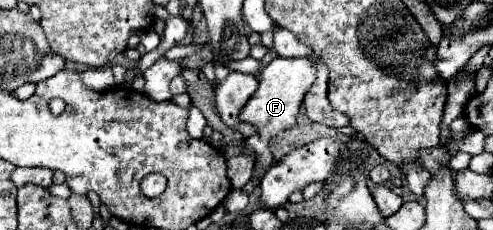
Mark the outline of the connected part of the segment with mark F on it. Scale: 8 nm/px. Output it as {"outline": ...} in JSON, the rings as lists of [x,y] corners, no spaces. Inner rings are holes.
{"outline":[[[276,57],[266,65],[266,69],[260,71],[258,89],[248,99],[248,103],[240,109],[240,121],[256,127],[256,133],[246,139],[246,147],[250,151],[254,151],[256,157],[258,157],[254,175],[258,175],[260,169],[264,173],[270,167],[270,163],[274,161],[272,153],[268,151],[268,143],[272,139],[270,135],[278,135],[278,133],[294,127],[302,99],[304,99],[306,91],[310,89],[310,85],[314,83],[314,79],[316,79],[316,67],[312,65],[310,59],[304,59],[304,57],[298,57],[298,59]]]}

